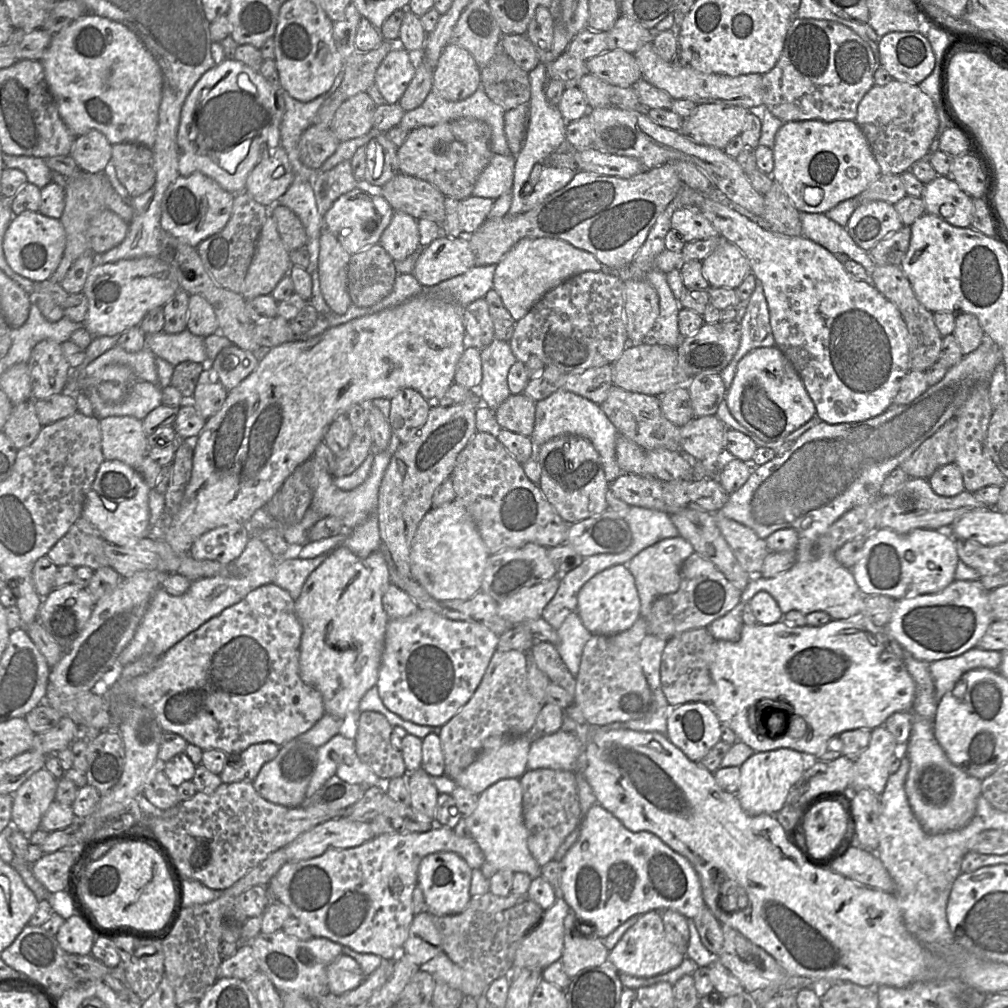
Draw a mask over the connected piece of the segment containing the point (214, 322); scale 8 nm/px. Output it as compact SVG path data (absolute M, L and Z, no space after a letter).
M200 294L190 295L187 329L196 336L219 333L219 323L211 304Z

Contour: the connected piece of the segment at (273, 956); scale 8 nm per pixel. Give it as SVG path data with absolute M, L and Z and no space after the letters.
M282 929L271 934L260 934L243 944L249 944L258 962L259 970L265 973L279 992L295 991L308 999L331 993L328 986L327 968L341 954L341 944L327 938L313 937L300 940L287 935Z

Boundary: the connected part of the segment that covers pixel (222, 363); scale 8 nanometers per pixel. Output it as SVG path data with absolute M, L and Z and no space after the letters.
M232 344L218 353L211 361L211 368L217 373L219 381L229 392L256 369L260 360L250 351Z

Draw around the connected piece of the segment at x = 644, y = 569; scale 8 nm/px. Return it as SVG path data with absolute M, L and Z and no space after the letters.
M680 536L663 539L637 553L626 567L634 578L640 601L640 616L646 621L653 602L662 595L674 593L680 583L679 571L682 563L694 553L693 546Z

